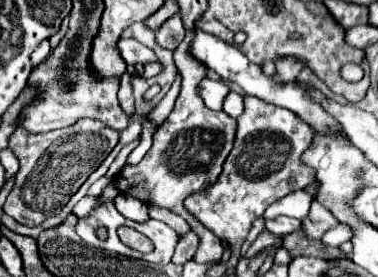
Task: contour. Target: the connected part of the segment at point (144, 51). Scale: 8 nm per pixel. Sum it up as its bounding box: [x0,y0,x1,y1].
[118,39,156,65]

